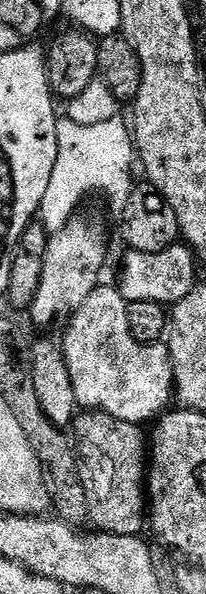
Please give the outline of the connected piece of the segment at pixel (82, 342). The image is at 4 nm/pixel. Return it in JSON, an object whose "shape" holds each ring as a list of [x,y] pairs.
{"shape":[[[106,284],[99,285],[69,319],[70,327],[67,328],[66,335],[61,336],[60,345],[66,358],[67,370],[71,374],[72,388],[75,389],[75,400],[79,407],[87,408],[89,411],[104,411],[120,421],[145,424],[149,418],[157,419],[171,405],[169,402],[175,397],[174,369],[170,363],[170,348],[165,341],[141,342],[126,327],[125,321],[118,319],[117,322],[106,314],[94,318],[94,310],[122,312],[127,305],[121,289],[114,287],[113,290]]]}

